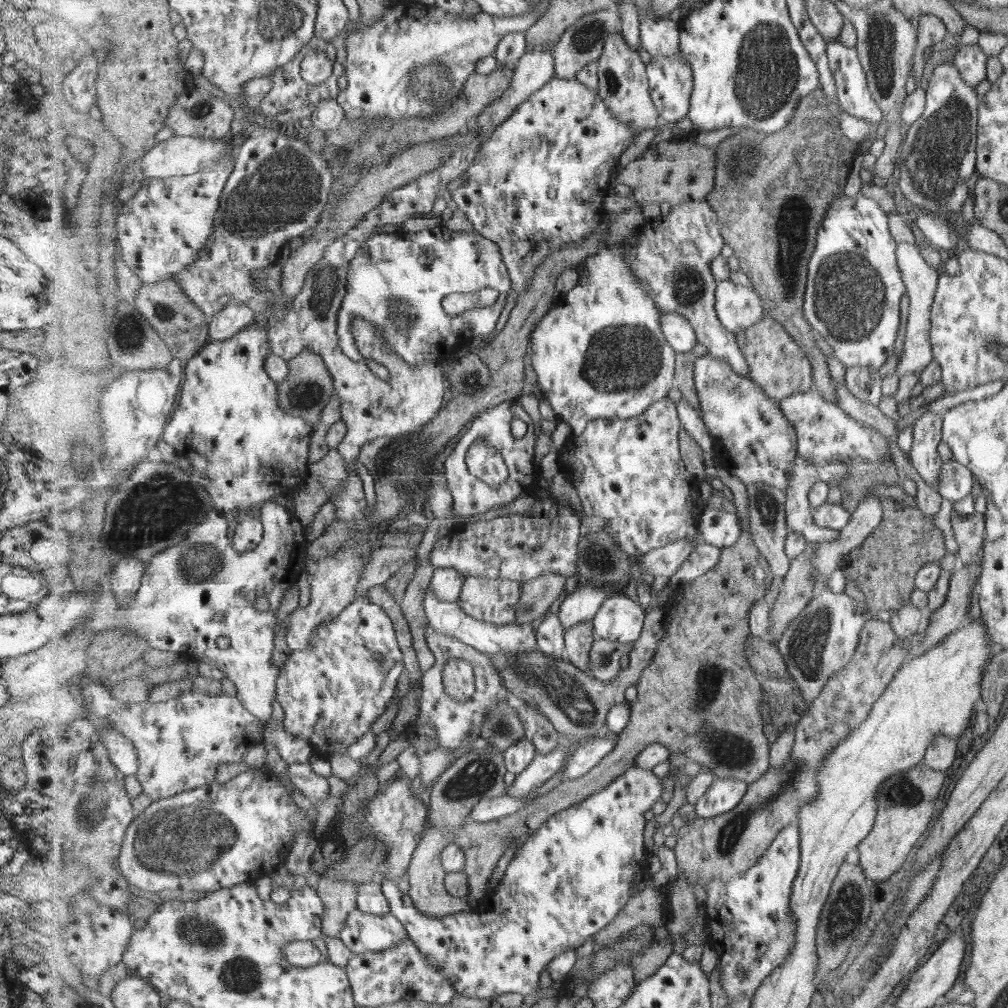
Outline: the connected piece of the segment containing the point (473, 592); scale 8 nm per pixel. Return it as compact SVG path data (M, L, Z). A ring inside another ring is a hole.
M468 577L458 603L477 620L507 625L516 622L521 597L522 583L518 580Z

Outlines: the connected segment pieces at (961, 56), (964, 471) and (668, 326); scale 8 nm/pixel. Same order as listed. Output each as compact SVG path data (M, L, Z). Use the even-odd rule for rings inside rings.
M977 43L965 44L955 50L949 62L956 68L960 79L975 90L975 86L986 78L986 57Z
M955 460L941 463L940 475L935 488L941 498L955 502L967 496L971 488L973 488L973 475L966 465L959 464Z
M663 312L663 333L671 347L677 352L691 353L695 344L699 343L695 329L689 320L681 314Z

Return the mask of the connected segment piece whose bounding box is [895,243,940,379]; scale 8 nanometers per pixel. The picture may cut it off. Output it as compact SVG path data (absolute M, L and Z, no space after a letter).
M896 243L895 263L899 266L901 280L907 290L909 299L909 315L905 324L905 336L901 358L896 358L895 374L901 376L919 376L923 368L933 359L933 350L930 346L930 307L936 289L937 274L920 255L914 243Z

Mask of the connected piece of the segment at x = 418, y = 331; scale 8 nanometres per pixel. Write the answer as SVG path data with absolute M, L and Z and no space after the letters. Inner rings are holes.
M445 223L440 227L417 232L375 233L361 248L349 268L349 280L342 308L339 310L338 336L340 346L353 362L365 363L355 335L353 335L353 320L367 320L381 328L385 346L389 352L400 356L399 362L407 362L409 366L421 366L427 360L444 361L451 348L459 348L459 340L475 340L476 336L489 336L497 328L501 312L505 310L507 298L512 292L512 279L502 248L490 238L483 236L476 229L457 232L451 230ZM483 288L493 288L499 292L493 306L471 308L458 316L451 316L447 308L441 306L447 296L453 292L479 292Z

